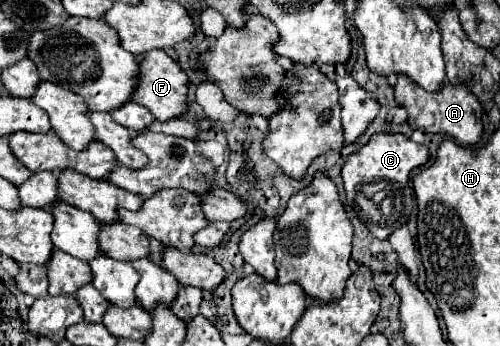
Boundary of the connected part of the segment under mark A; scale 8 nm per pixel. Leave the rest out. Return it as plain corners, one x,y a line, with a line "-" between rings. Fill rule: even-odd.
397,77
395,101
407,109
407,123
411,129
419,129
425,133
443,133
453,137
461,145
475,145
483,137
483,123
481,123
483,107
477,101
477,97
473,97
473,93
465,89
465,85
451,87
449,83
445,83
441,93
425,93
425,89
421,89
419,85
413,85
413,81
405,77
-
419,113
433,115
433,121
415,121

